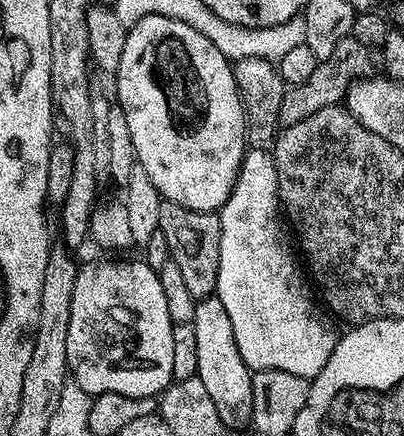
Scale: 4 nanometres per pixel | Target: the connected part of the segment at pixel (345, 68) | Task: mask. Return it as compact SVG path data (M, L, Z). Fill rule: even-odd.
M350 37L342 39L337 49L333 49L333 53L329 53L327 59L319 61L317 69L313 69L308 79L301 81L301 85L288 86L284 90L279 118L280 128L297 125L297 121L305 121L305 117L313 117L313 113L318 113L320 109L342 104L347 91L358 79L372 78L376 71L377 55L372 48L361 45L361 41Z

